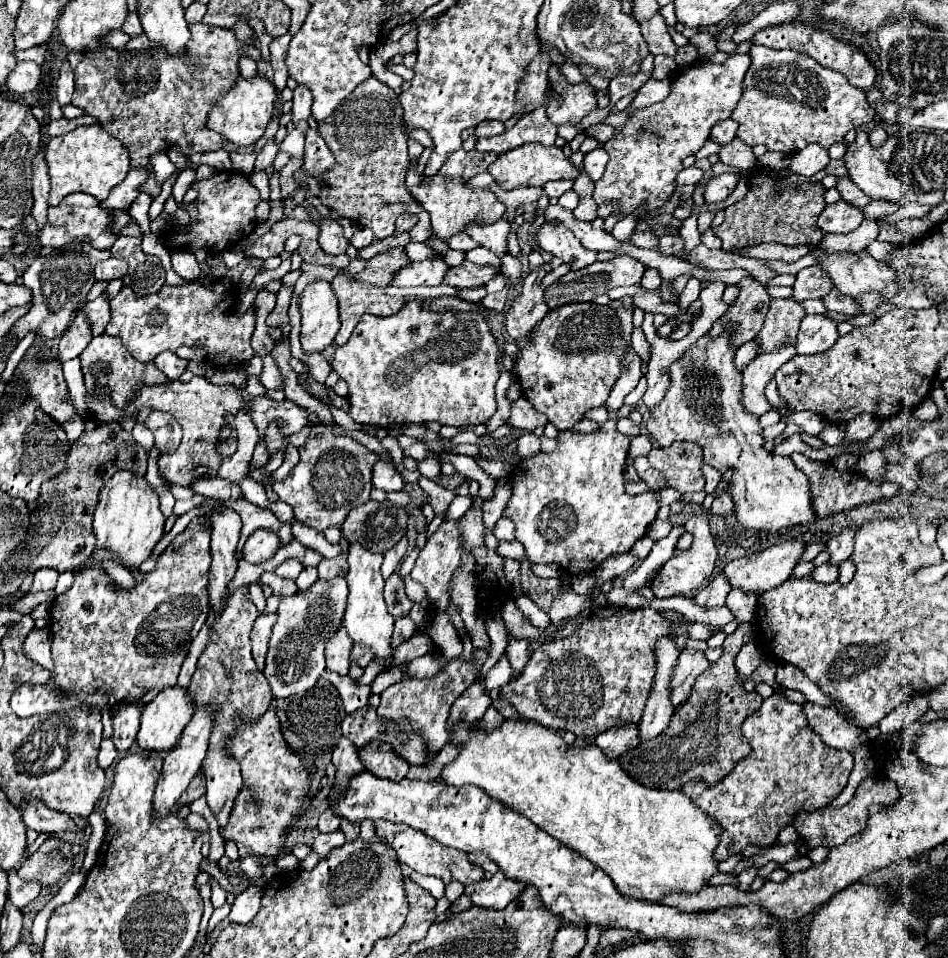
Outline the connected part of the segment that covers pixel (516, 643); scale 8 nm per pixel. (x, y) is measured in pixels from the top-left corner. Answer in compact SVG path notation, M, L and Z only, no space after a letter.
M509 634L509 644L507 644L507 656L509 656L509 660L511 660L511 666L513 666L513 670L517 672L517 674L521 674L521 670L523 670L523 666L529 662L529 642L523 638L523 640L517 640L517 638L513 638L511 634Z

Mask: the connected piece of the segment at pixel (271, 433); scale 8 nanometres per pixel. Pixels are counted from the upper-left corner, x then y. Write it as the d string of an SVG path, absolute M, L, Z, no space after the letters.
M271 422L269 430L265 430L265 448L269 450L269 456L273 458L275 452L285 444L287 444L287 438L285 434L281 434L281 426L277 426L277 422Z

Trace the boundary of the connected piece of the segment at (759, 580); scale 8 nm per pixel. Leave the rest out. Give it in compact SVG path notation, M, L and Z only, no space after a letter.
M801 542L777 544L763 552L729 562L723 572L731 588L763 594L771 588L781 586L791 576L791 570L795 568L801 552Z

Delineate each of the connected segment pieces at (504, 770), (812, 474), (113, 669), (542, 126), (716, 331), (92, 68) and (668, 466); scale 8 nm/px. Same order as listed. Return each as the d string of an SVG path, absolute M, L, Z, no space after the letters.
M505 720L499 728L495 728L491 734L477 734L475 728L469 728L465 724L459 724L457 728L453 728L451 732L451 740L455 740L457 744L463 744L461 754L443 768L441 778L451 784L451 786L467 786L467 784L475 784L481 790L485 790L493 800L503 802L505 806L509 806L511 810L527 816L537 828L541 828L543 832L547 832L549 836L553 836L555 840L559 840L561 844L569 846L571 850L577 850L577 854L581 854L583 858L587 858L589 862L593 862L595 868L601 868L605 874L609 874L609 878L615 882L617 890L621 890L621 894L631 896L631 898L641 898L641 900L649 900L649 902L661 902L665 898L665 894L677 890L677 892L685 892L685 894L695 894L697 890L703 890L703 886L709 884L709 878L713 878L719 872L719 862L713 858L713 850L717 848L719 836L721 836L721 826L717 826L717 822L713 822L713 818L709 818L709 814L705 814L701 808L693 806L691 798L687 794L683 794L681 790L657 790L657 788L645 788L637 782L633 782L619 766L619 760L615 758L605 758L605 752L601 748L597 748L595 744L585 746L585 748L571 748L567 744L563 744L563 740L559 738L559 734L551 728L545 728L537 722L513 722L513 720Z
M791 454L791 460L809 478L811 494L813 494L813 508L815 508L819 518L827 518L827 516L833 516L837 512L845 512L845 510L857 508L861 504L871 504L871 502L883 498L881 486L873 484L873 482L867 482L855 470L839 472L837 468L833 468L833 464L829 464L829 462L815 462L815 460L811 460L811 458L803 456L803 454Z
M197 518L173 538L173 542L161 554L157 568L147 574L145 582L137 582L133 592L125 590L109 590L109 576L103 566L95 564L81 570L75 576L73 586L53 600L51 608L51 632L53 632L53 662L55 662L55 684L67 692L67 698L59 698L51 684L43 686L23 684L11 696L11 708L19 718L29 718L33 714L47 714L69 710L81 704L91 704L97 708L111 708L119 702L147 704L151 702L159 690L167 686L177 686L177 676L181 664L187 656L191 640L197 636L201 626L207 620L211 610L209 602L209 566L211 566L211 526L199 524Z
M537 108L529 116L523 116L513 128L505 130L503 134L491 136L491 138L479 138L475 148L479 152L489 150L495 154L503 154L507 150L513 150L513 148L527 143L551 146L551 144L555 144L555 138L557 138L557 126L553 122L549 122L543 108Z
M747 276L737 284L739 296L729 304L727 312L713 324L705 336L729 334L729 344L739 348L741 344L755 338L761 330L765 314L769 310L771 296L767 294L769 284L761 284L757 278Z
M203 22L189 24L189 28L191 28L191 40L189 40L187 52L193 66L181 58L171 58L167 50L161 50L161 46L157 46L155 42L149 42L149 38L139 36L139 38L131 38L129 44L123 48L97 50L91 56L83 58L75 68L75 94L71 104L95 116L111 136L121 140L121 144L129 150L131 166L145 166L151 170L149 180L141 186L141 192L147 192L151 196L157 196L161 192L161 186L153 180L153 168L149 164L149 156L153 152L169 150L175 144L179 144L185 154L219 150L223 138L217 132L207 128L209 110L213 110L219 98L223 98L235 86L239 76L241 56L247 56L255 62L261 60L261 50L249 44L241 44L233 30L207 26Z
M675 442L667 448L653 448L649 452L649 464L659 470L667 486L679 492L699 492L705 486L701 472L701 446L697 442Z

